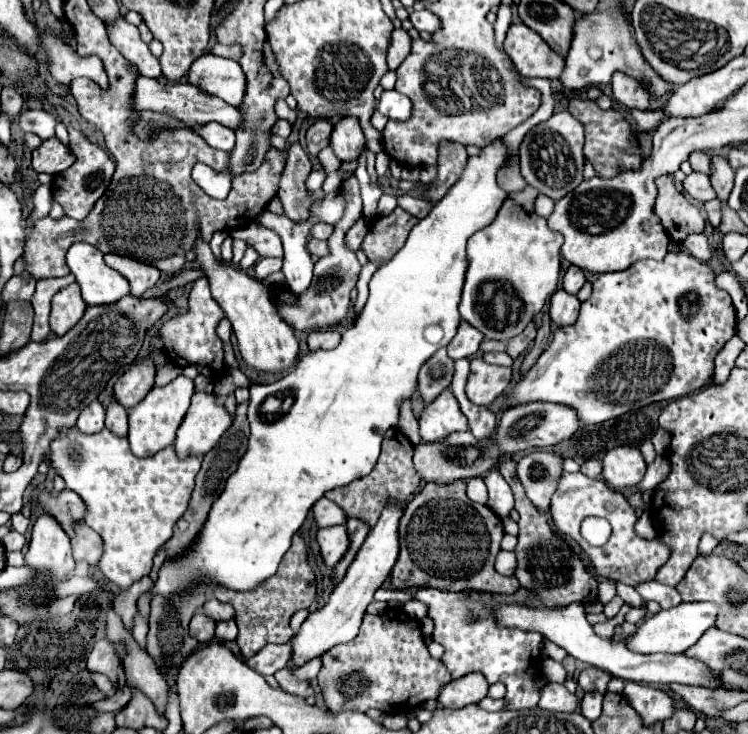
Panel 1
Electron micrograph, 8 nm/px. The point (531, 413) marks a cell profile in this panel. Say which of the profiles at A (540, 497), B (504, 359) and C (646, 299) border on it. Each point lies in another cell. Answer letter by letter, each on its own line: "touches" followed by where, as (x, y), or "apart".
A: touches (542, 448)
B: apart
C: touches (551, 402)

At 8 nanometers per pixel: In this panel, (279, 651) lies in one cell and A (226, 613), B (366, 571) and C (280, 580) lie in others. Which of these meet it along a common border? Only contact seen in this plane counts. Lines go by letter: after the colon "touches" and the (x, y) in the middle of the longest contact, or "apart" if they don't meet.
A: apart
B: touches (292, 651)
C: touches (265, 645)

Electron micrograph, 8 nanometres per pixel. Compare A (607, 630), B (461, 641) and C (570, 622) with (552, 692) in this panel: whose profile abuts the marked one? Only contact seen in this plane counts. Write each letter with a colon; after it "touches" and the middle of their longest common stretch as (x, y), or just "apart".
A: apart
B: touches (540, 695)
C: apart

